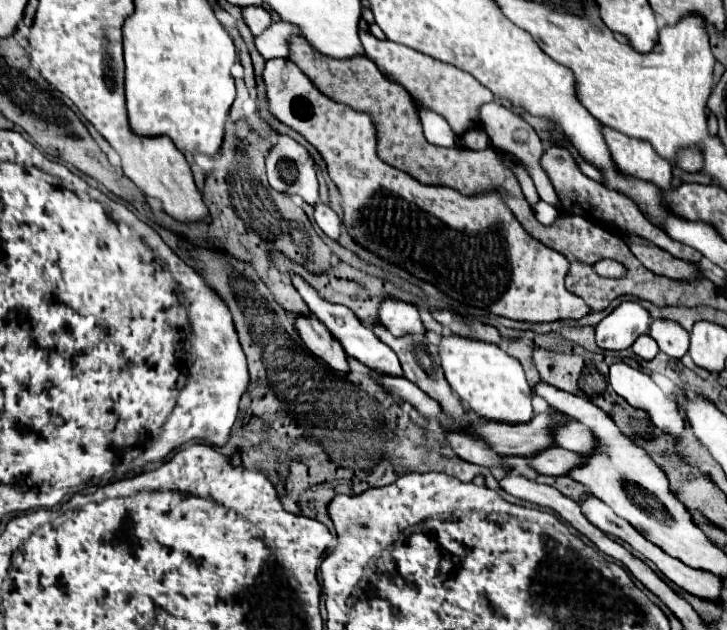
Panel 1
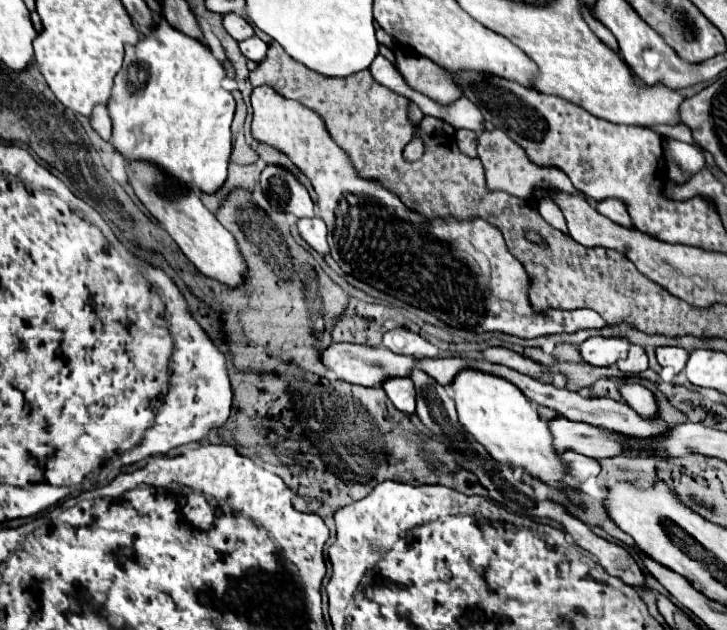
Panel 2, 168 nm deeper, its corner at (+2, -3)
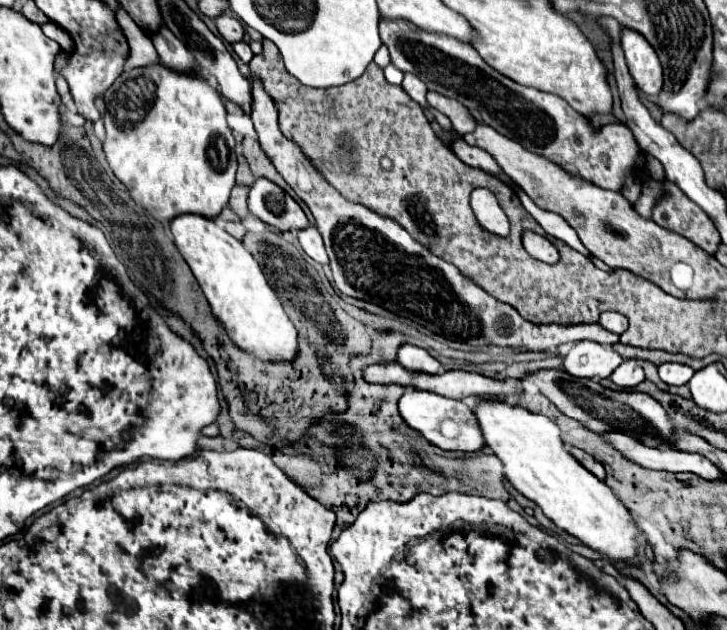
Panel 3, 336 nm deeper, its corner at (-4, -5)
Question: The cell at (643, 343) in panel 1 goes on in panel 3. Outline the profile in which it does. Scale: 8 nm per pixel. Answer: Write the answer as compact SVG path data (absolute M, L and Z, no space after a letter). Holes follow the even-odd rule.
M625 360L613 374L611 380L619 388L635 388L639 382L645 380L645 372L641 366L641 360Z

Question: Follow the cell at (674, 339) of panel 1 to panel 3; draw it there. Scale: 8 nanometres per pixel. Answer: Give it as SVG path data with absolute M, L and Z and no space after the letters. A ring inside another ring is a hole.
M677 362L659 364L659 378L669 386L683 386L691 380L693 374L695 370L687 364L677 364Z

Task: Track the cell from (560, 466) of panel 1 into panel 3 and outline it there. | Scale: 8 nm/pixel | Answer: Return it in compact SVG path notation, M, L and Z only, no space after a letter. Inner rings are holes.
M571 448L571 454L573 454L589 472L593 472L599 480L605 480L605 468L601 466L601 462L597 462L593 456L585 454L585 452L579 450L579 448Z

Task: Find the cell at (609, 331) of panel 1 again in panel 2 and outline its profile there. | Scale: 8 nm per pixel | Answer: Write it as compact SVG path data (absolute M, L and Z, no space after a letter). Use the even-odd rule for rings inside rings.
M589 338L577 346L583 356L583 362L591 366L613 366L617 360L627 356L627 340L623 338Z

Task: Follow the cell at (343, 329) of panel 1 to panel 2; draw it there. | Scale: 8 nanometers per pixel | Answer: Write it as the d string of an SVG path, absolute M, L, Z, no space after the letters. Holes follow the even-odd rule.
M389 380L383 384L383 390L399 412L407 416L415 414L415 386L411 380Z

